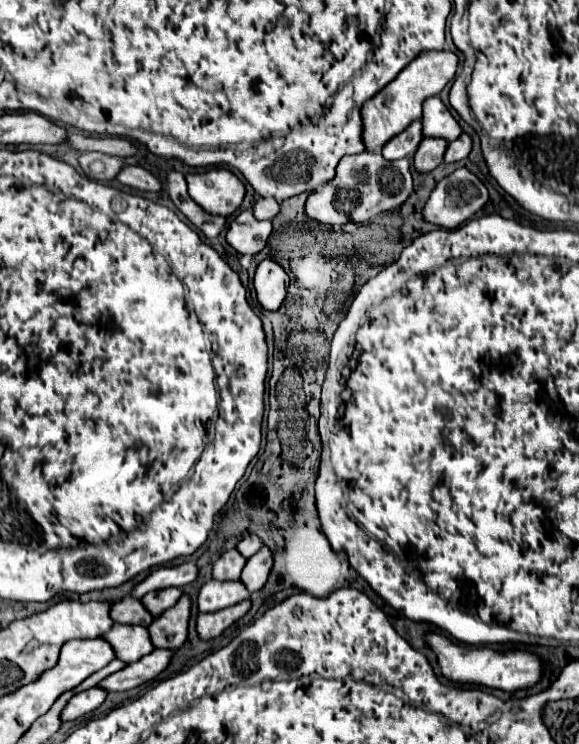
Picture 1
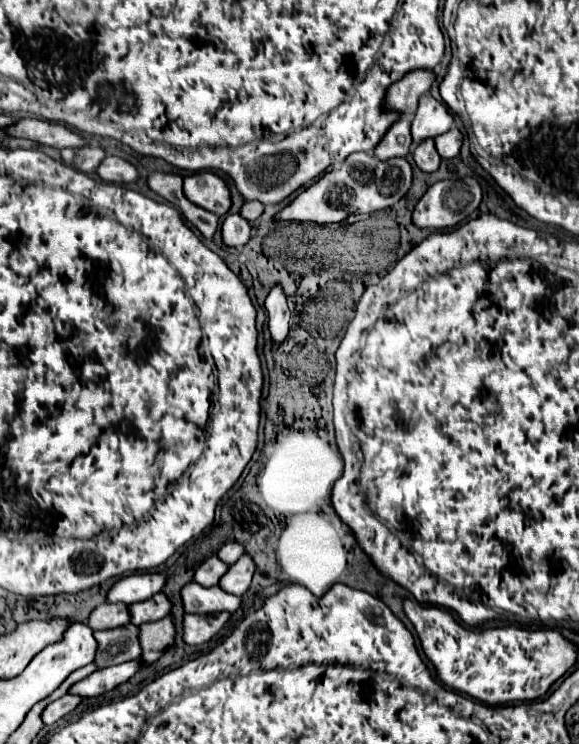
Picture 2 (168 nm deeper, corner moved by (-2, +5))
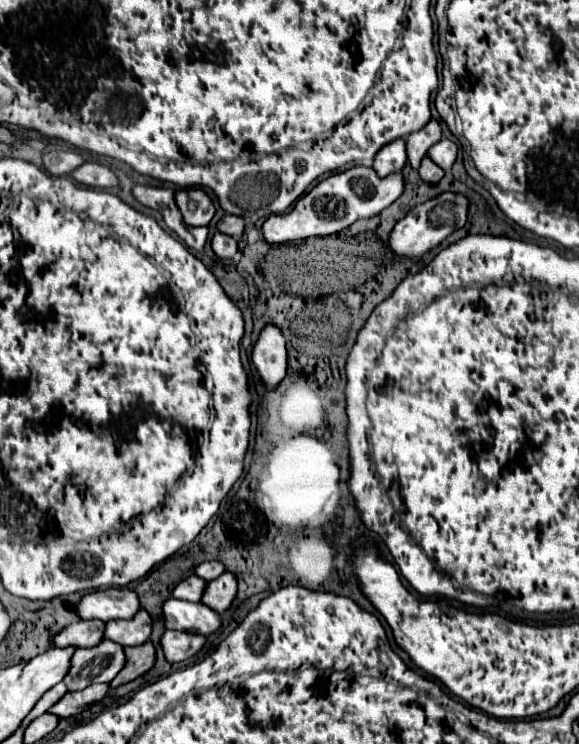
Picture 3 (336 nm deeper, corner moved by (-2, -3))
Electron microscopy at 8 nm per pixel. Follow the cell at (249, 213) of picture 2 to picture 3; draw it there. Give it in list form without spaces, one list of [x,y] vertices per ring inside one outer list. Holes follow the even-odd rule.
[[[227,214],[227,216],[223,216],[223,218],[219,220],[217,228],[219,228],[221,232],[225,232],[225,234],[231,234],[231,236],[235,236],[235,238],[241,238],[241,234],[243,234],[243,230],[245,230],[245,218],[243,218],[243,216],[231,216],[231,214]]]

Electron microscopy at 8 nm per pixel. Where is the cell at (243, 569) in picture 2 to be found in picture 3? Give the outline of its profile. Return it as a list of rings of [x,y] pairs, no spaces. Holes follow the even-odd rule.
[[[225,572],[207,584],[201,602],[215,608],[217,612],[225,612],[235,600],[235,596],[237,596],[237,576]]]

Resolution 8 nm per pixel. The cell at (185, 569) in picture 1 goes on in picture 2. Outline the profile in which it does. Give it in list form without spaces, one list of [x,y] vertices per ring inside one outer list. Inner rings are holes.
[[[131,574],[131,576],[123,576],[121,580],[117,580],[109,592],[107,592],[107,600],[109,602],[123,602],[123,604],[135,604],[135,602],[143,602],[149,600],[151,596],[155,596],[157,592],[161,592],[165,584],[165,576],[163,574]]]

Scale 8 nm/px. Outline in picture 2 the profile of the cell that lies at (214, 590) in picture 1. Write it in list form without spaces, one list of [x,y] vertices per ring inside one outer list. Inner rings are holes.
[[[195,582],[185,584],[185,588],[181,590],[181,602],[187,614],[215,614],[215,612],[233,614],[241,604],[239,596],[231,596],[223,592],[219,586],[201,588]]]

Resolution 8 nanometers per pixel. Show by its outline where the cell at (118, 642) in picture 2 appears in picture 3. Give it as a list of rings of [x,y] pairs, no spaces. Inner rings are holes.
[[[103,640],[93,648],[81,648],[73,656],[71,672],[65,676],[69,690],[83,690],[95,682],[111,682],[125,666],[125,650],[113,640]]]

